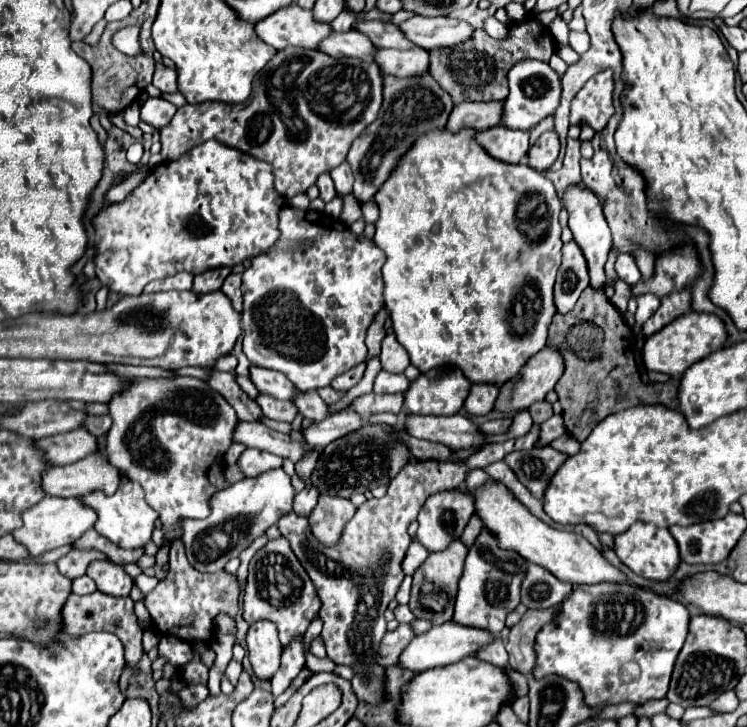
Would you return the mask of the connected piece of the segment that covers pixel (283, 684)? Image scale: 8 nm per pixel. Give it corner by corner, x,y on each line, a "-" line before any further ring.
298,637
296,641
292,641
292,645
288,645
288,649
284,649
280,669
270,679
270,683
272,683
272,695
280,695
290,685
290,681
302,671
304,663
306,663
304,655
306,655
304,637

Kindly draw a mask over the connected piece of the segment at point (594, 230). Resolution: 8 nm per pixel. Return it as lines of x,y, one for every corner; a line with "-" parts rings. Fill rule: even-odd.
576,183
576,185
570,185
562,197
562,203
570,215
568,219
568,227
574,235
574,241
580,245
586,261
588,261
588,271
590,271
590,285
592,287
602,287
604,281
606,281
606,275
604,275
604,263
608,259
608,253
612,249
612,237
610,237
610,229
608,229
608,223
604,219
604,213
602,213
602,201
598,199
598,195
588,189
584,183

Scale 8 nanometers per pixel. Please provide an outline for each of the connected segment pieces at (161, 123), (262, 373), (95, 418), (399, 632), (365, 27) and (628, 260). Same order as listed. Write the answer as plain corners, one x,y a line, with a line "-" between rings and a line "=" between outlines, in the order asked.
148,99
142,105
142,121
161,129
170,123
170,119
174,117
176,107
172,103
168,103
166,99
=
252,365
250,379
258,387
260,393
268,393
280,401
292,401
298,393
298,389
292,385
292,381
288,381
288,377
284,377
282,373
274,371
274,369
264,369
264,367
=
88,415
86,423
82,427
86,427
90,433
94,433
96,437
100,437
102,433
106,433
112,425
110,415
=
400,623
398,629
388,631
380,643
380,651
378,651
378,663
384,667
396,665
400,653
406,649
406,645
416,637
412,623
=
362,21
358,25
358,31
366,33
370,41
376,47
386,47
386,49
414,49
418,45
412,45
404,33
400,33
400,27
394,23
384,23
384,21
=
620,253
618,259
616,259
616,273
622,281
626,281
628,285
634,285
640,281
640,271
638,271
638,265
634,261
632,255
628,253

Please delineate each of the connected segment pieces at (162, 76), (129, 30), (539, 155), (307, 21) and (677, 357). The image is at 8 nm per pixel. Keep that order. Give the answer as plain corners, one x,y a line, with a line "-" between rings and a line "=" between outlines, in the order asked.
158,63
156,71
154,71
154,87
158,87
162,93
176,93
178,91
178,83
176,83
176,71
168,69
166,65
=
126,27
126,29
120,29
114,39
112,39
114,47
116,49
138,49
136,43
138,43
138,27
=
554,131
540,135
540,139
528,151
528,165
536,171
546,171
552,167
560,151
560,141
=
292,3
290,7
284,7
258,21
256,33
264,43
278,51
290,45
318,49
318,43
332,33
332,27
330,23
316,21
310,9
302,9
300,5
=
688,311
646,339
646,345
642,351
644,365
648,371
682,375
688,367
692,367
700,359
708,357
714,351
720,351
720,347
724,347
726,339
728,339
726,325
720,317
716,317
712,313

